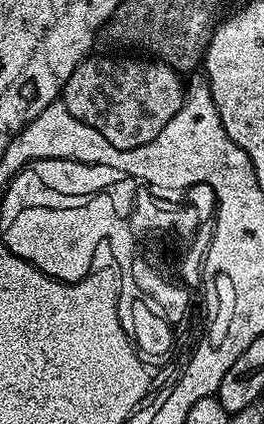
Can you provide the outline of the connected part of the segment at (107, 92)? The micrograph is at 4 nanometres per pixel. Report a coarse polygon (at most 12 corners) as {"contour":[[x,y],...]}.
{"contour":[[90,55],[60,100],[111,147],[151,143],[181,110],[182,74]]}

